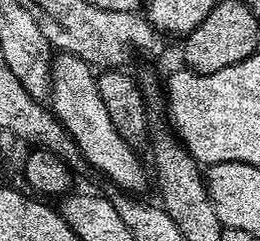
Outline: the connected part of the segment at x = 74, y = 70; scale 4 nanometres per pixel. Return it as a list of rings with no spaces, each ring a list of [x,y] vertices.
[[[61,53],[54,60],[52,67],[53,83],[51,86],[52,112],[61,126],[71,135],[71,139],[84,155],[86,164],[98,169],[118,190],[130,195],[141,195],[145,184],[150,184],[151,177],[145,174],[145,165],[140,161],[138,150],[131,148],[119,135],[115,123],[111,123],[111,115],[107,115],[107,107],[99,95],[94,66],[83,59]]]

